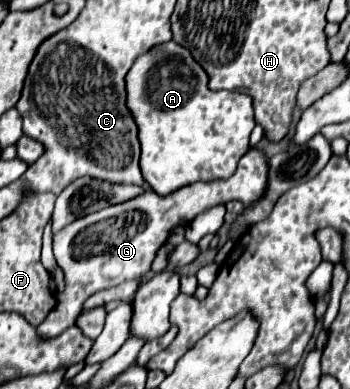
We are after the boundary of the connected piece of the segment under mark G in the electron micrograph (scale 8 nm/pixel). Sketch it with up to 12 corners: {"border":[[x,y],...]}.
{"border":[[268,160],[228,180],[82,216],[52,236],[66,288],[38,336],[70,328],[96,292],[144,276],[172,228],[262,198]]}

